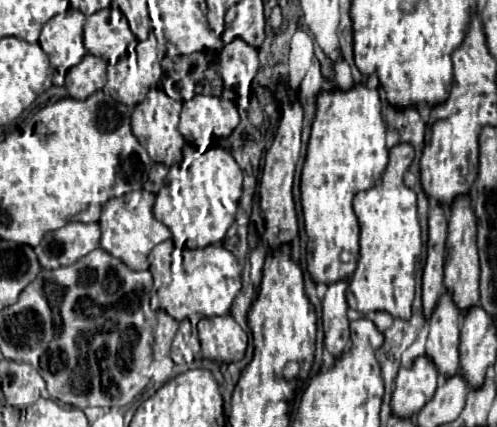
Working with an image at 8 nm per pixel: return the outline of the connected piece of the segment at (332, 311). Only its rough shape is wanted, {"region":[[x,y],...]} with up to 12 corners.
{"region":[[377,90],[317,98],[301,206],[307,272],[331,284],[325,348],[349,342],[353,196],[387,166]]}

